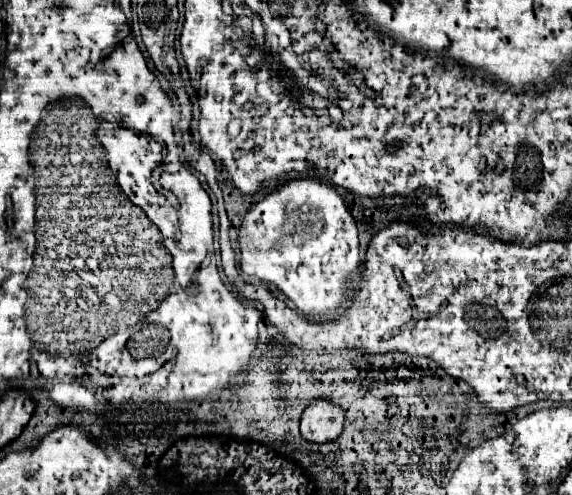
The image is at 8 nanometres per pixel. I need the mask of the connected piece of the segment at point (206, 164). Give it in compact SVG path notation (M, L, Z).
M201 154L197 160L193 160L193 168L207 178L207 184L209 184L209 188L213 192L221 192L219 186L217 186L217 180L215 180L215 174L217 174L215 172L215 164L213 164L213 160L211 160L209 154Z

